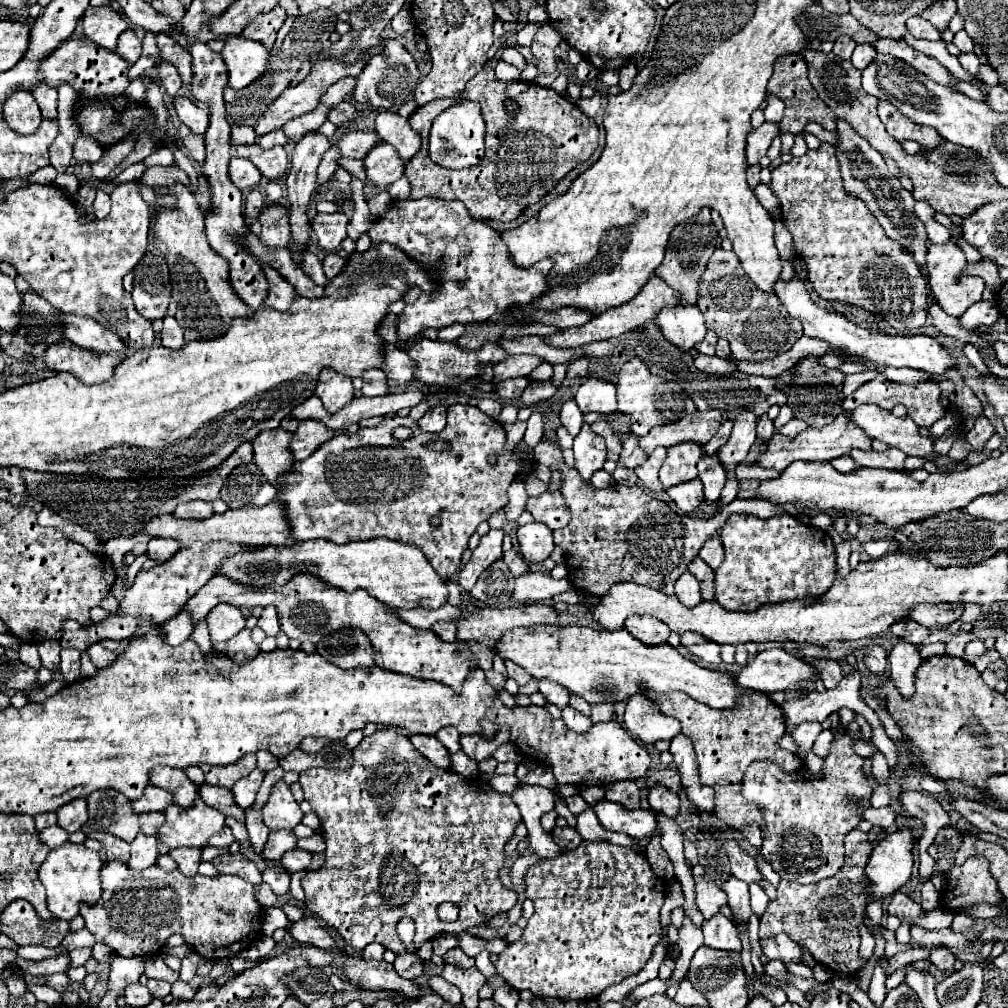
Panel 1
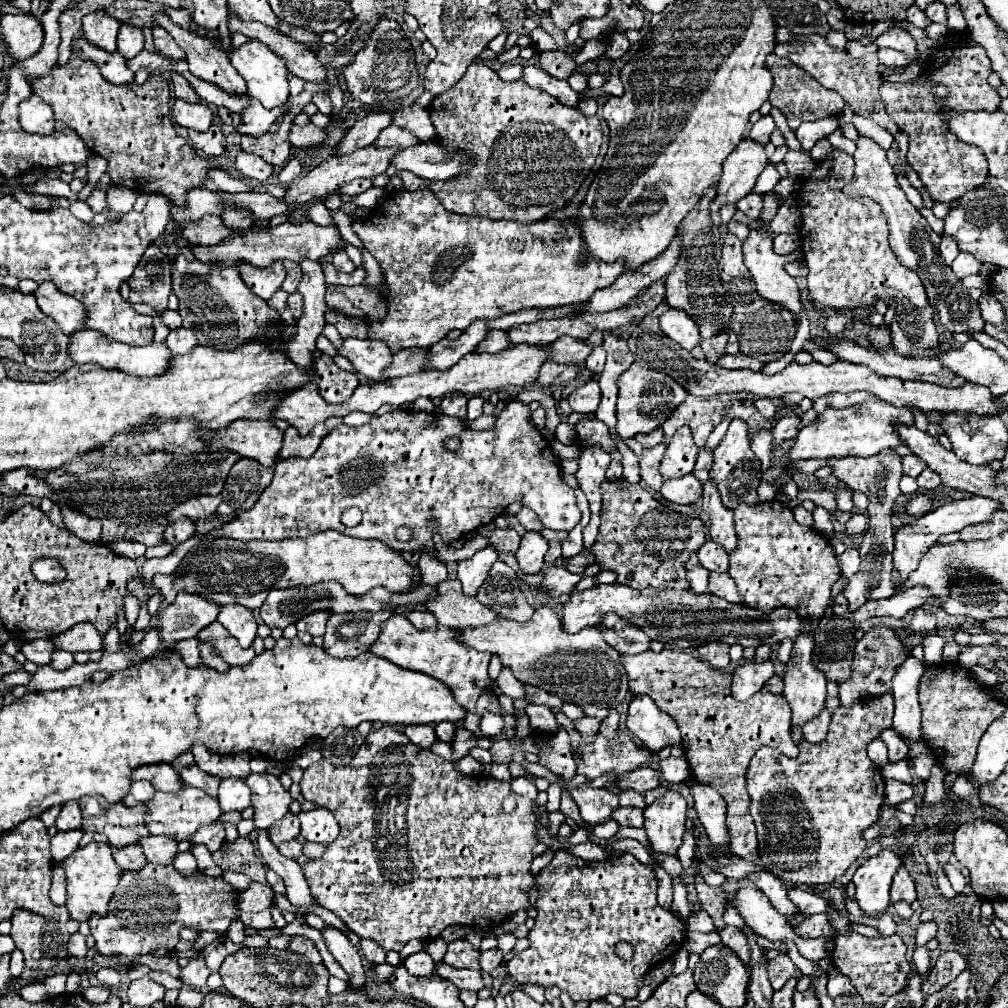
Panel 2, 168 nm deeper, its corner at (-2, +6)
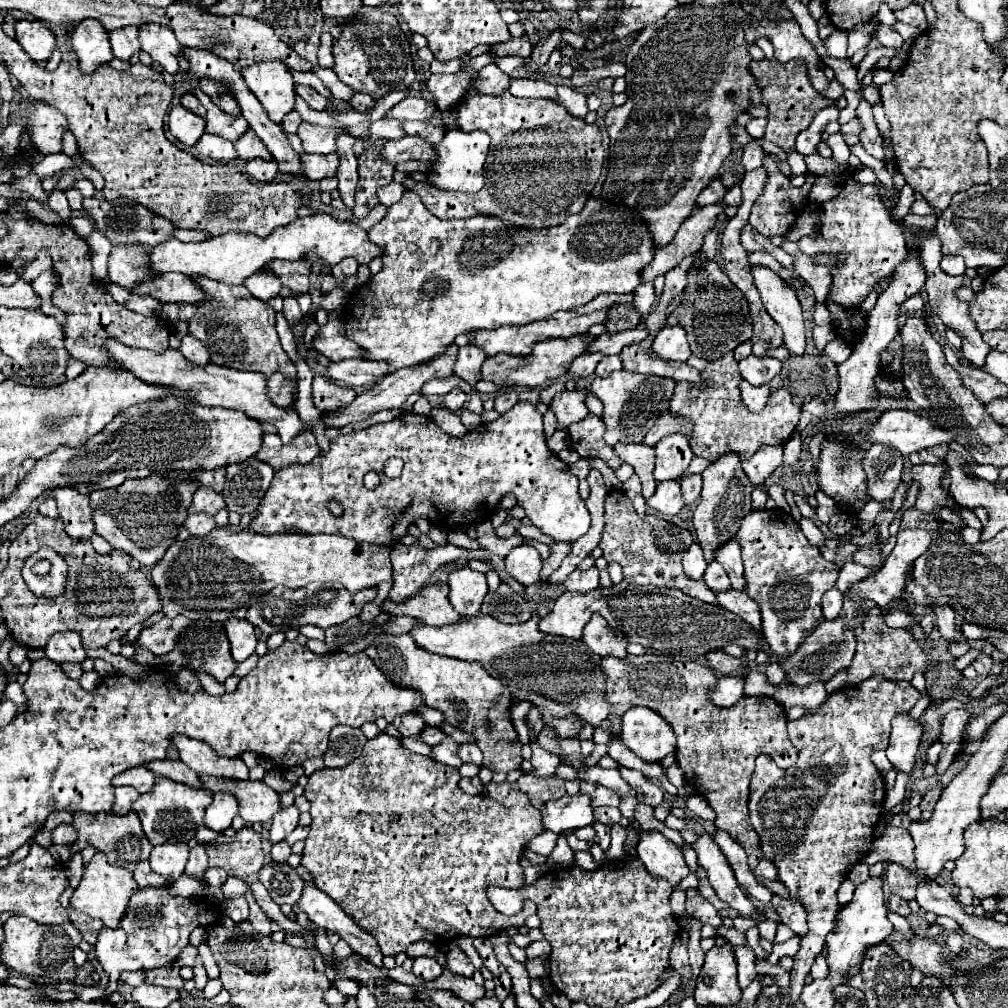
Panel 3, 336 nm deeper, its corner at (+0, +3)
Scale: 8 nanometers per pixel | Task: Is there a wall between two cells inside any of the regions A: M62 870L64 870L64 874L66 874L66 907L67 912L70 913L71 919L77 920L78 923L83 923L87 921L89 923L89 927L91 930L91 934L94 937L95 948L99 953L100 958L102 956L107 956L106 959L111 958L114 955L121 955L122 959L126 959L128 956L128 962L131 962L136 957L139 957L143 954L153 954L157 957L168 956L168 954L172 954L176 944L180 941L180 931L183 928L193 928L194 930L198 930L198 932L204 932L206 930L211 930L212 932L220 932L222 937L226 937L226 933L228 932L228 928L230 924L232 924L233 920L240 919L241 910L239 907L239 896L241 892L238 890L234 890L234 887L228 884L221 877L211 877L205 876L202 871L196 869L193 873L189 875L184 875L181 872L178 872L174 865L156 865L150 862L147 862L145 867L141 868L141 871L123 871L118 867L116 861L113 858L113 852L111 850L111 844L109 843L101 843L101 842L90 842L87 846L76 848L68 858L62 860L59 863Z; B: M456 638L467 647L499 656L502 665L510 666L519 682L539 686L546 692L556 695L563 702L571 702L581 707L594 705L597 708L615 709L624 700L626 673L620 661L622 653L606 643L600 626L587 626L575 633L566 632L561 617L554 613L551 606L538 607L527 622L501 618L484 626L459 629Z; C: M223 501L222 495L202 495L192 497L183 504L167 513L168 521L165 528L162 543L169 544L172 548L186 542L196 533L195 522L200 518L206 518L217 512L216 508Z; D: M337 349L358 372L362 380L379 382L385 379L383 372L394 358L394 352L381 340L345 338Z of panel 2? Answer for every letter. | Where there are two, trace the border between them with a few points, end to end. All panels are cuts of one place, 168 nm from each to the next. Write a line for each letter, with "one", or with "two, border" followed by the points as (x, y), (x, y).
A: two, border (122, 870), (105, 913), (93, 913), (87, 921)
B: one
C: two, border (195, 521), (190, 517), (182, 517), (168, 523)
D: one

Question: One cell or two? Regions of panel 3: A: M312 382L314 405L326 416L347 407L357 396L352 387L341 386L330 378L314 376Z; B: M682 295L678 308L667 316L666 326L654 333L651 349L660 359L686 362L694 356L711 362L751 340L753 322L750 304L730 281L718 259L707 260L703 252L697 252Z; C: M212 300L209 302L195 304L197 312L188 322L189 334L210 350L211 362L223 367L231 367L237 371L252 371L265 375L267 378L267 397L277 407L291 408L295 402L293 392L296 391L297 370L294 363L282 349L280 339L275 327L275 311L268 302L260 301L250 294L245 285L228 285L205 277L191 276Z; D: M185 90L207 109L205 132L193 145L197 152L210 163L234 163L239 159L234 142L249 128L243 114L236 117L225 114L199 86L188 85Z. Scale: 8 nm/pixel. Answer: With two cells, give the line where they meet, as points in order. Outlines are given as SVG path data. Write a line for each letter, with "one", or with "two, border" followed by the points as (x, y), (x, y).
A: one
B: two, border (666, 326), (679, 324), (685, 330), (687, 343), (692, 355)
C: two, border (266, 377), (278, 371), (295, 383)
D: two, border (204, 132), (223, 136), (233, 142)

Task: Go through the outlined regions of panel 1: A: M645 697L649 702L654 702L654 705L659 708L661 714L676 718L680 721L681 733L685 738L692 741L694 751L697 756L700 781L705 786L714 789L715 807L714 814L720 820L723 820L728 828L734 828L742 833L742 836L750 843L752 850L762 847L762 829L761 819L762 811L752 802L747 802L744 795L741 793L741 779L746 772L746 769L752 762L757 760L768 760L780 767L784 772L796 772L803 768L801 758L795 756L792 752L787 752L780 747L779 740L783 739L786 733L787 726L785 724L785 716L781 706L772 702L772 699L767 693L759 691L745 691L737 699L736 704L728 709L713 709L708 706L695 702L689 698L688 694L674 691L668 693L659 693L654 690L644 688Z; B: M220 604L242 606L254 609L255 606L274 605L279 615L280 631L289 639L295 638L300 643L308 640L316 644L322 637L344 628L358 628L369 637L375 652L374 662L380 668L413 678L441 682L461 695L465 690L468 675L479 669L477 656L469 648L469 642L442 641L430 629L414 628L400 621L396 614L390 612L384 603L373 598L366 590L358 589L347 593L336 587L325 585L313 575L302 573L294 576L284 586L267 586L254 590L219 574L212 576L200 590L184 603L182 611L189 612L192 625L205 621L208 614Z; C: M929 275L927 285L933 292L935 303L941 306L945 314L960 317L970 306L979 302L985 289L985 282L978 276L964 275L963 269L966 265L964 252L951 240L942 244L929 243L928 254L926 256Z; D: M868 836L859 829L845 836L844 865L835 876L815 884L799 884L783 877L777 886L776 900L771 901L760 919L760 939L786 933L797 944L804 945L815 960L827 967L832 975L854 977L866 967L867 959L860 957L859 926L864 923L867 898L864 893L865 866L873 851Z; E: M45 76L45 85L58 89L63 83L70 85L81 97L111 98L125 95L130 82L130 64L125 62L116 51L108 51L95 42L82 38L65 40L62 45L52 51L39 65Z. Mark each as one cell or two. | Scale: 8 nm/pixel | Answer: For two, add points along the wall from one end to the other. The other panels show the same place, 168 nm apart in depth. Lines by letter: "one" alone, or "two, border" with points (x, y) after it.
A: one
B: one
C: one
D: one
E: one

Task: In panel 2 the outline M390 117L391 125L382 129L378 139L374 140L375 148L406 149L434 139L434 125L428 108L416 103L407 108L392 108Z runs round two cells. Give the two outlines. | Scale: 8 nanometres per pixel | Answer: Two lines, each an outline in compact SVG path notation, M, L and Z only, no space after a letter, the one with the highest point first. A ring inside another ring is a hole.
M414 103L407 108L392 108L391 125L403 128L407 132L414 133L419 142L434 139L434 125L429 116L429 109Z
M388 125L382 129L378 139L374 140L375 148L399 148L406 149L409 146L419 144L417 136L414 133L407 132L403 128L397 128L394 125Z

